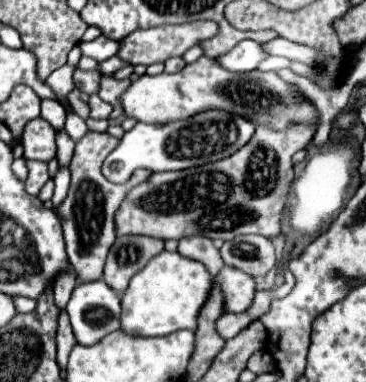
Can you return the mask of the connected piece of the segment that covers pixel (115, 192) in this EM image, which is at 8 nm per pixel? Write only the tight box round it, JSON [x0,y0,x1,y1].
[55,132,153,282]

